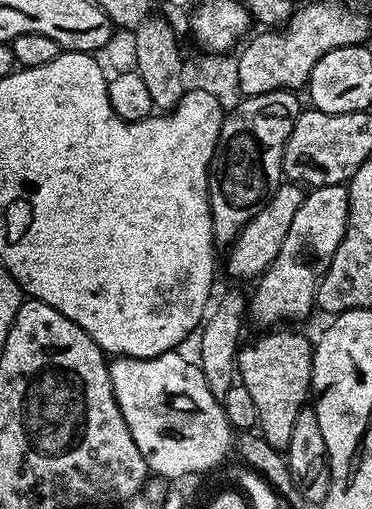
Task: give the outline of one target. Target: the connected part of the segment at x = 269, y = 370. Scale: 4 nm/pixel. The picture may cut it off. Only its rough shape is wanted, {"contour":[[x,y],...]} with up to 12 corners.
{"contour":[[268,330],[238,353],[258,432],[287,449],[309,403],[313,341]]}

